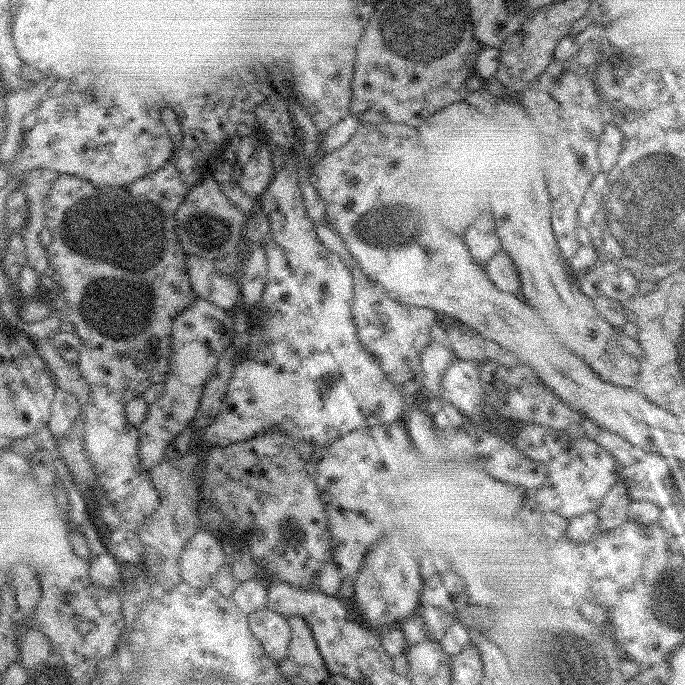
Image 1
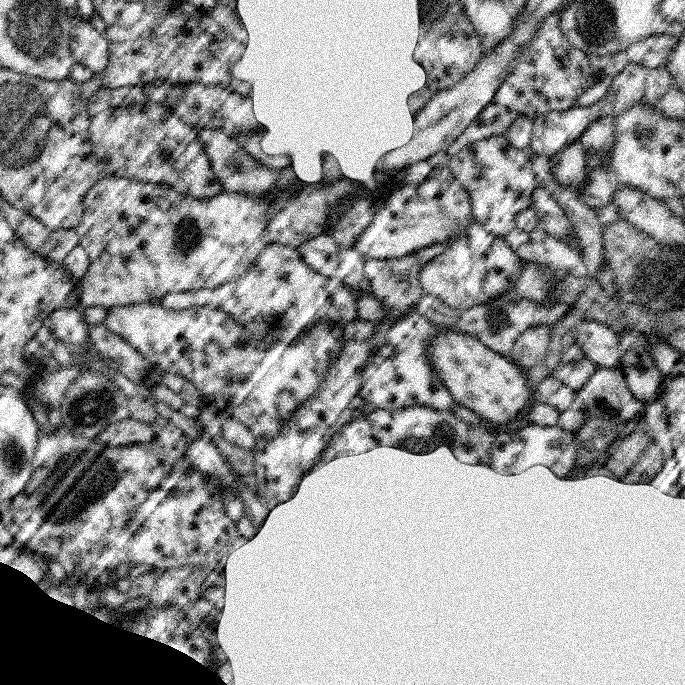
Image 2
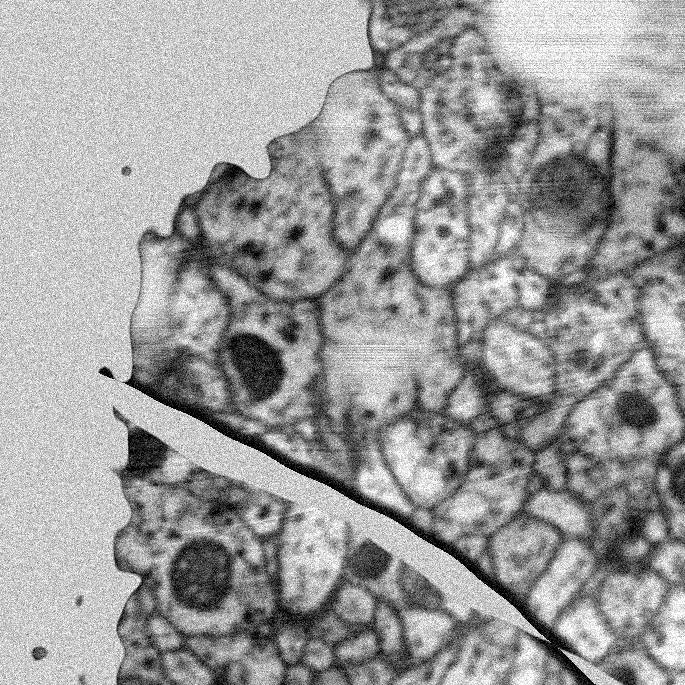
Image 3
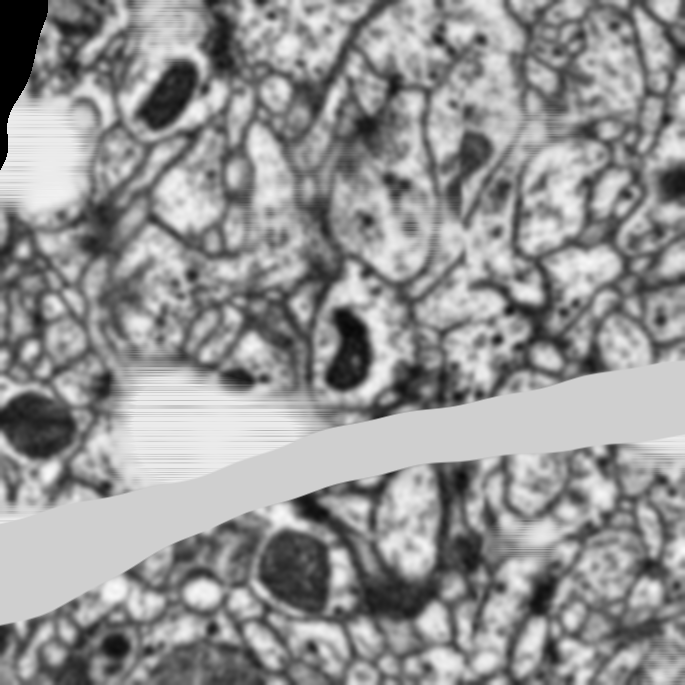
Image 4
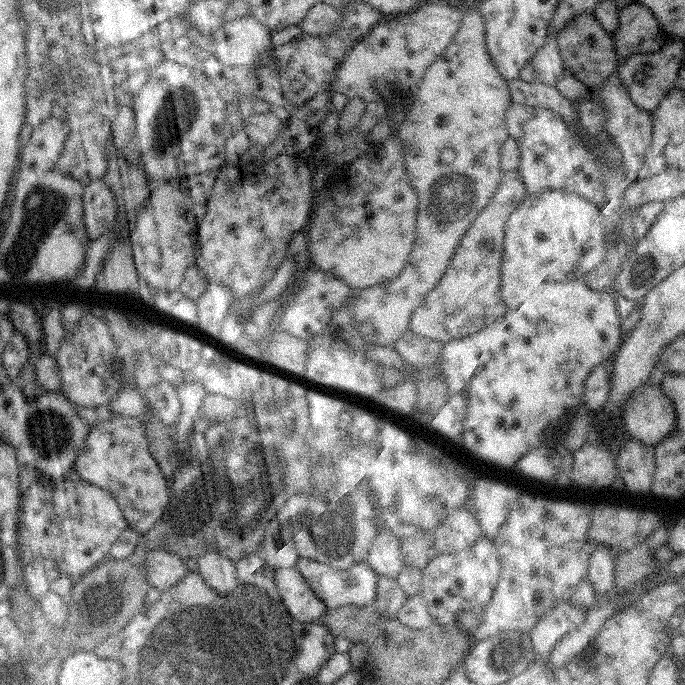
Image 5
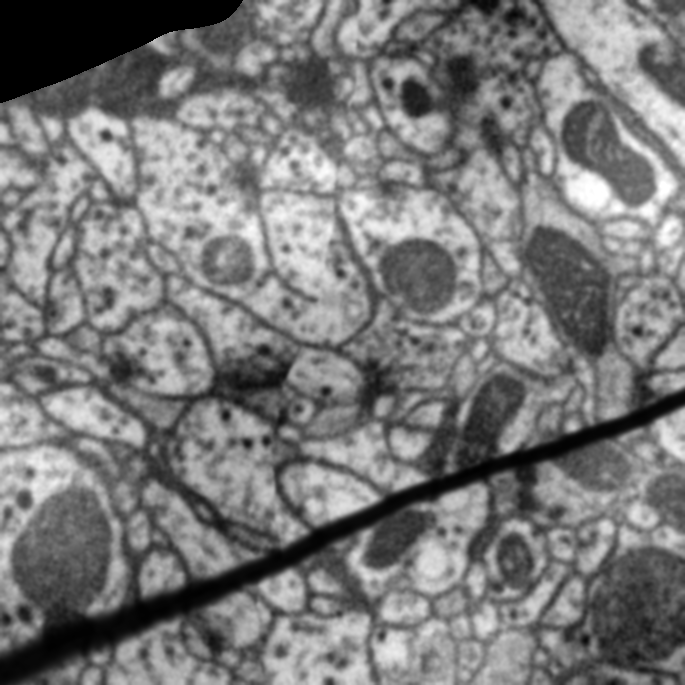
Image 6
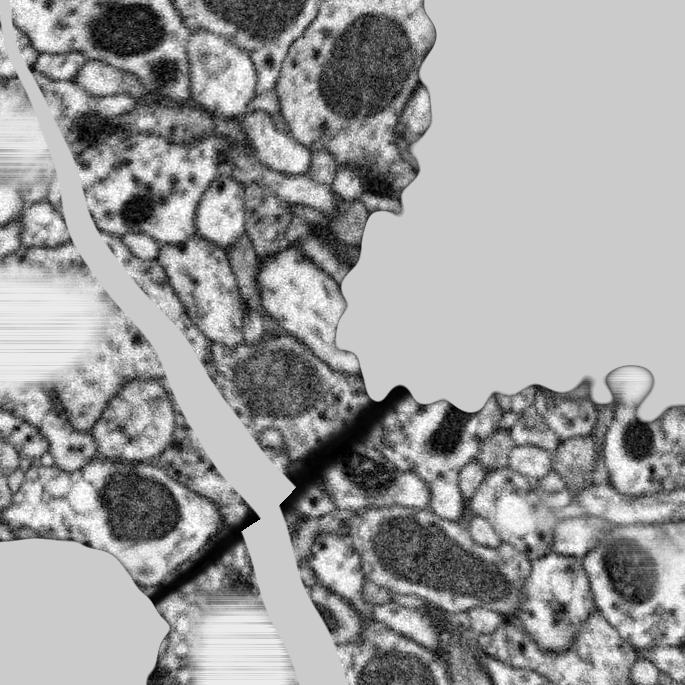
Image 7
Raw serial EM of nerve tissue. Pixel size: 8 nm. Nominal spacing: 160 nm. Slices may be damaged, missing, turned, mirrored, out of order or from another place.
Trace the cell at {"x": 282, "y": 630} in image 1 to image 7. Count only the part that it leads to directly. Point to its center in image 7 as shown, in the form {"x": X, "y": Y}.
{"x": 575, "y": 536}

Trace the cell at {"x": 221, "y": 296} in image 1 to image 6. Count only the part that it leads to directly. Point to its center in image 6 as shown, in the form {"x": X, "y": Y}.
{"x": 479, "y": 57}

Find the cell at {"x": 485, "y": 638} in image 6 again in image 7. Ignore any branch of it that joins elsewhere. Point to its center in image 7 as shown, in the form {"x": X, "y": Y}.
{"x": 531, "y": 462}

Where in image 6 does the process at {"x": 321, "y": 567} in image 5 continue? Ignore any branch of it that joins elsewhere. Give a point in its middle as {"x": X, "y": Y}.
{"x": 525, "y": 613}

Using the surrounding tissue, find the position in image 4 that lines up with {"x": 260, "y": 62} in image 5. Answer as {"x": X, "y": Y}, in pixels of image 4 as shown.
{"x": 274, "y": 13}

